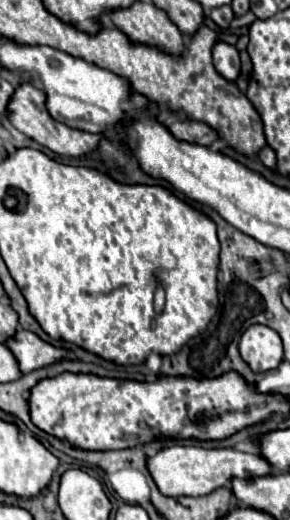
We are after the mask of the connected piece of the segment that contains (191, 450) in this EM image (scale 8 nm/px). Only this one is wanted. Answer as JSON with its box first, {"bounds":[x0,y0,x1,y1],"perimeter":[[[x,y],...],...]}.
{"bounds":[147,446,273,496],"perimeter":[[[169,446],[147,458],[147,470],[163,496],[205,496],[215,488],[227,486],[231,478],[267,476],[273,468],[257,454],[245,454],[231,448],[201,446]]]}

